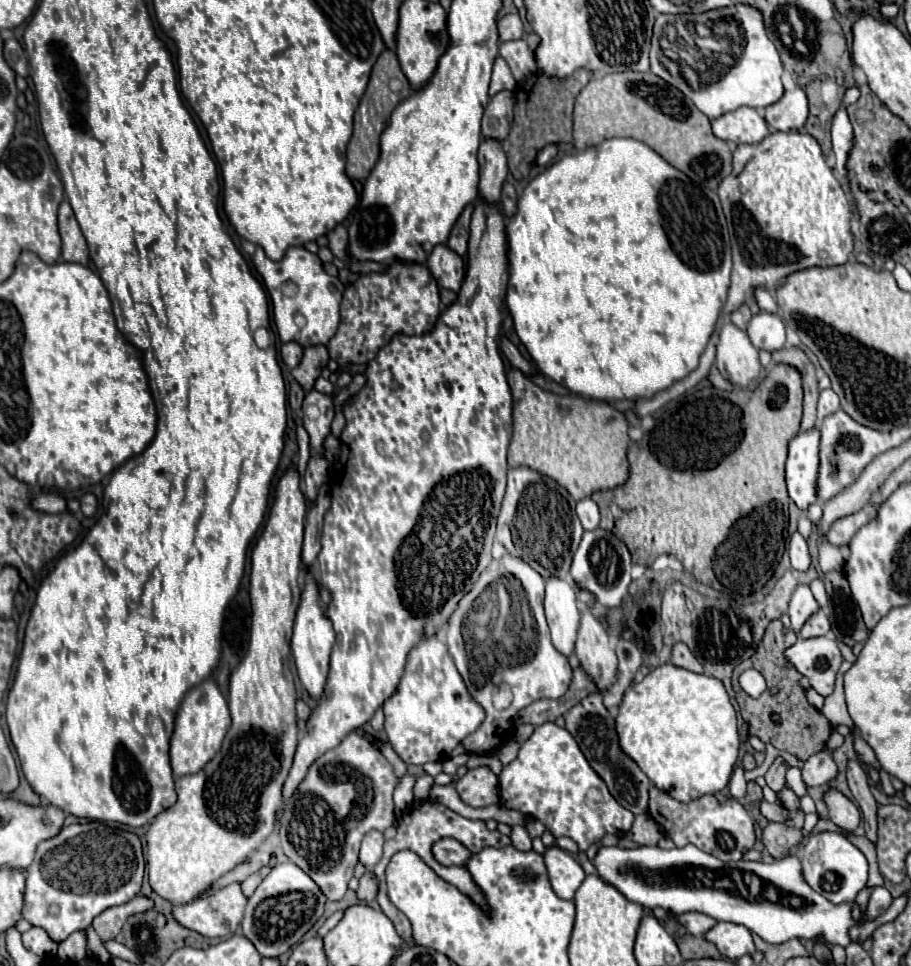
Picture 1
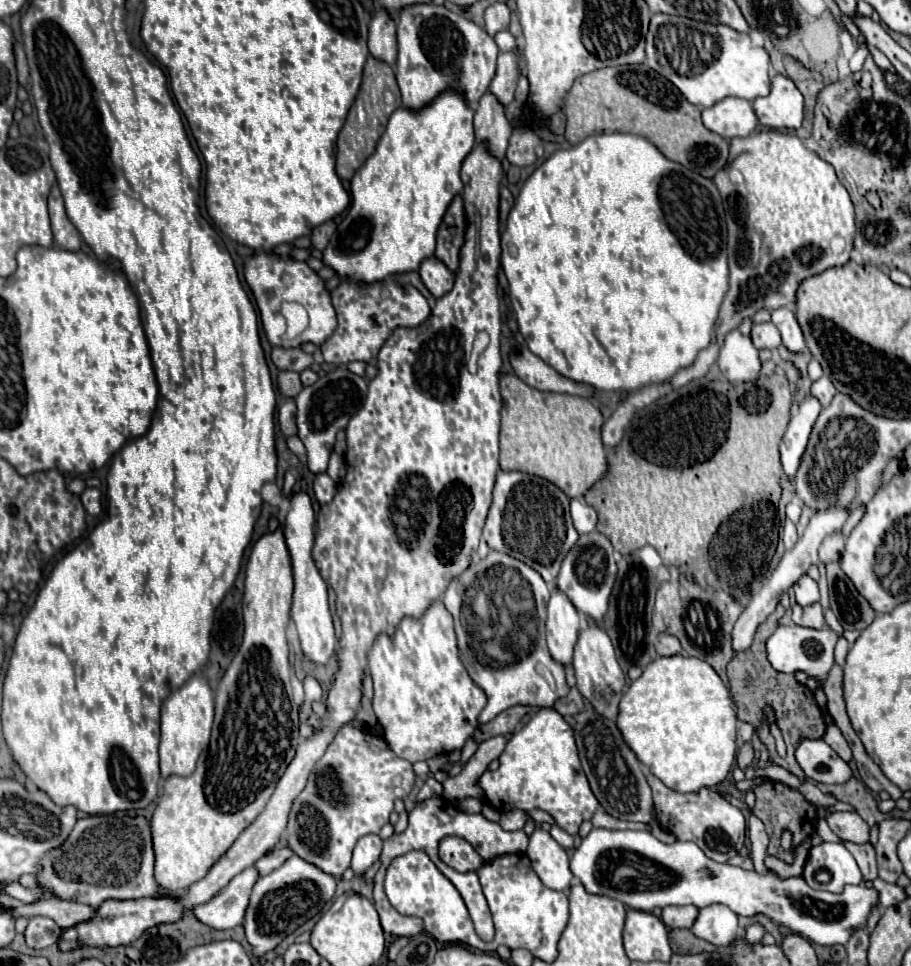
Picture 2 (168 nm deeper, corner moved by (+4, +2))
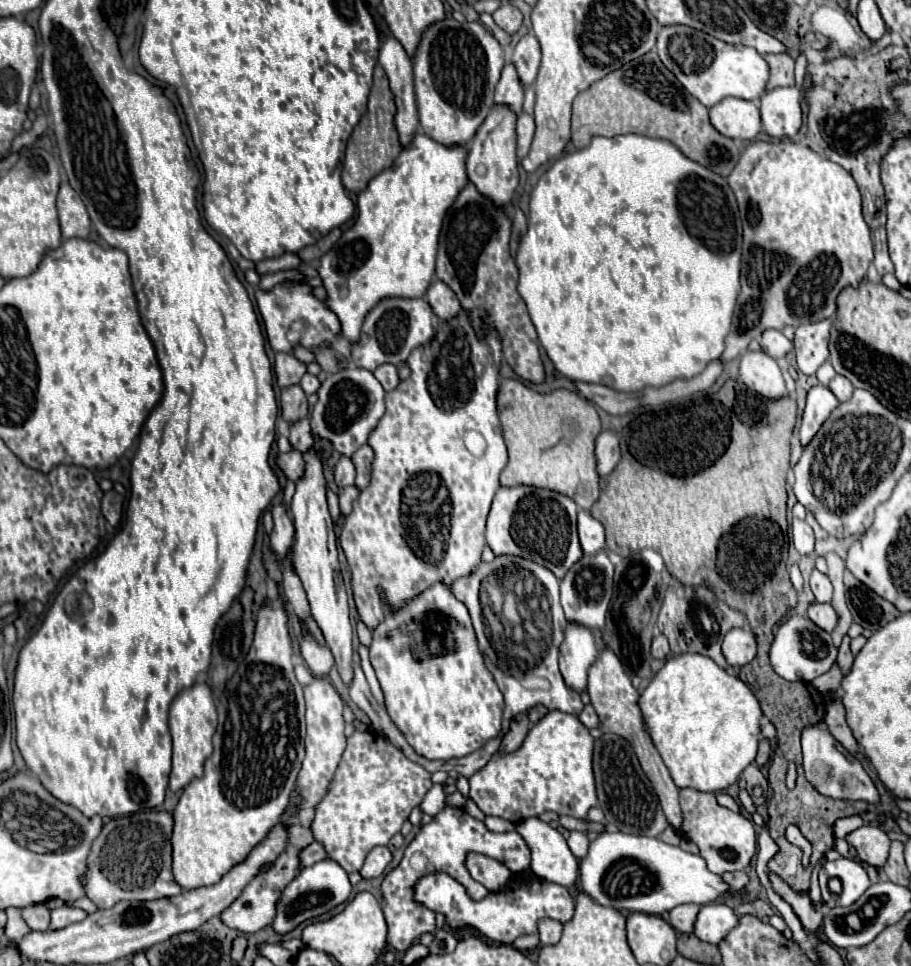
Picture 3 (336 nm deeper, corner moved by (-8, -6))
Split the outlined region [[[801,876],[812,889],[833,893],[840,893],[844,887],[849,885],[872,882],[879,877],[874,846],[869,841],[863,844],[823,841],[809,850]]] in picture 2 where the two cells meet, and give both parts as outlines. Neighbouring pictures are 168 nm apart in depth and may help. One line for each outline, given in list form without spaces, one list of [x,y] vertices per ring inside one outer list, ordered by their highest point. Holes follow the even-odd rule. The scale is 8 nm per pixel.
[[[843,841],[822,842],[809,850],[802,875],[814,890],[840,893],[849,885],[863,883],[861,870]]]
[[[843,841],[843,843],[850,850],[853,858],[856,859],[858,867],[861,870],[863,883],[876,880],[879,876],[874,846],[869,841],[863,844],[847,841]]]

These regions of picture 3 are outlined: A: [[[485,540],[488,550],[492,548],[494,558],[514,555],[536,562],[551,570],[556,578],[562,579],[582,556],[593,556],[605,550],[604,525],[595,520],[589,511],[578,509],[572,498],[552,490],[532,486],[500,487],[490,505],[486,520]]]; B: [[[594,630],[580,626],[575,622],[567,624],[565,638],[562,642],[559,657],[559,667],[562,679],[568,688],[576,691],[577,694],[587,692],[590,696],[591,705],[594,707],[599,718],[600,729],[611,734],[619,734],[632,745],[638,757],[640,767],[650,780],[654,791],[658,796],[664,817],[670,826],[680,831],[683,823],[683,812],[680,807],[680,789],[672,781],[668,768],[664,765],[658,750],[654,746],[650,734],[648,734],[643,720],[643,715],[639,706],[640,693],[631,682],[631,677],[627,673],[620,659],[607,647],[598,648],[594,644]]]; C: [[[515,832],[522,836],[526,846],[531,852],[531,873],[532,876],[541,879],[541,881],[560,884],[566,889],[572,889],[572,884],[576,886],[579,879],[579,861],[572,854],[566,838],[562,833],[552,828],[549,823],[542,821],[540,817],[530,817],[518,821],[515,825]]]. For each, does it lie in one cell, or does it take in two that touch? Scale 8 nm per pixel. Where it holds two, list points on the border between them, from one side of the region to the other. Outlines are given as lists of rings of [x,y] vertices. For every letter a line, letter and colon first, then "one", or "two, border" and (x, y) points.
A: two, border (578, 509), (576, 511), (576, 531), (579, 547), (583, 554)
B: two, border (600, 650), (587, 673), (587, 691)
C: one

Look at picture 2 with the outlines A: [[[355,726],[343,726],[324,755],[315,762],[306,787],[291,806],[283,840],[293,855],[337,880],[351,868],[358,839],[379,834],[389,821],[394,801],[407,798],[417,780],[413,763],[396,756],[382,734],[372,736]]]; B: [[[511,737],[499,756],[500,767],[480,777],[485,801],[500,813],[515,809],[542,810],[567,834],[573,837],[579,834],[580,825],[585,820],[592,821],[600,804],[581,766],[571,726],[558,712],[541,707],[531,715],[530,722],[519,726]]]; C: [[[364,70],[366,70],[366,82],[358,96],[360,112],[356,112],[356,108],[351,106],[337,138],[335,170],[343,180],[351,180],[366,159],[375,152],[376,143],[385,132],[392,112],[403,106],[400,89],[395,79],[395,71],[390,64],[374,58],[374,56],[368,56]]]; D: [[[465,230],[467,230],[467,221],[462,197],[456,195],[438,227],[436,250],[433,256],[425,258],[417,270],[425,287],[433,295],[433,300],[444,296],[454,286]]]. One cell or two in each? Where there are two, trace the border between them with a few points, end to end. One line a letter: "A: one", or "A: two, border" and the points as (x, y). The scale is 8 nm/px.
A: one
B: one
C: one
D: two, border (433, 256), (440, 259), (455, 272)

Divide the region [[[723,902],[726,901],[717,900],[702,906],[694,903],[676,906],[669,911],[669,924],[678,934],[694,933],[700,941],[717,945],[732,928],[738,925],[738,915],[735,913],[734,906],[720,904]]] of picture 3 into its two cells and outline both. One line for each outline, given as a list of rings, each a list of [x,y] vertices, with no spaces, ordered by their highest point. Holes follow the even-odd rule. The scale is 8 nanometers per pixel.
[[[717,900],[700,906],[693,933],[700,941],[717,945],[722,938],[738,925],[738,915],[734,906],[720,904],[726,901]]]
[[[689,903],[676,906],[669,911],[669,924],[678,934],[693,933],[700,906]]]

